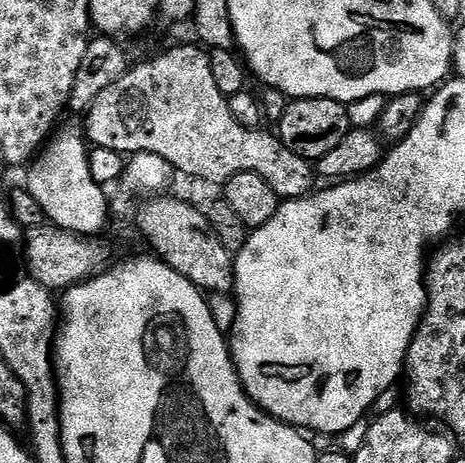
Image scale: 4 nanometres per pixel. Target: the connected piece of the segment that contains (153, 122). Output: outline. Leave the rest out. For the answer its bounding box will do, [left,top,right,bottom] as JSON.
[86,44,313,201]

